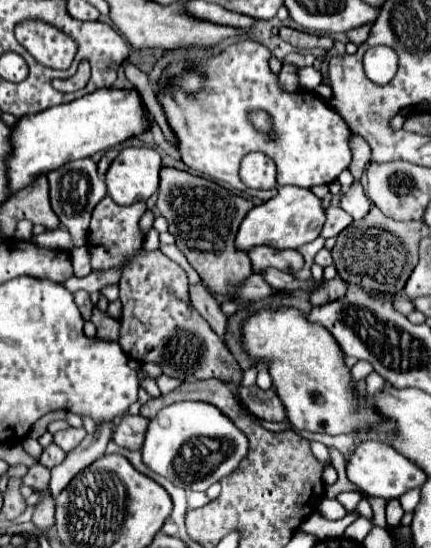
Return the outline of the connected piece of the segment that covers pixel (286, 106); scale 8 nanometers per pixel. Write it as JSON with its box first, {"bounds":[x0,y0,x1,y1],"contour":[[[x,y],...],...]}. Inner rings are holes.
{"bounds":[158,39,352,205],"contour":[[[250,39],[238,41],[236,45],[230,45],[224,53],[200,65],[178,63],[168,67],[160,79],[164,95],[158,99],[172,131],[176,133],[178,151],[182,155],[182,161],[188,165],[186,172],[213,181],[225,189],[228,189],[226,183],[230,183],[234,189],[258,197],[252,199],[255,205],[274,197],[276,189],[256,191],[248,189],[240,181],[240,161],[252,151],[260,151],[276,159],[278,185],[296,185],[306,189],[336,181],[336,177],[352,161],[352,131],[346,121],[336,111],[332,111],[328,103],[322,101],[316,93],[284,93],[278,85],[278,75],[274,75],[268,67],[268,59],[270,51],[264,45]],[[188,69],[204,75],[204,85],[198,95],[186,95],[180,87],[174,85],[174,79],[178,79]],[[254,109],[264,109],[270,113],[276,131],[274,141],[260,135],[250,125],[248,111]]]}

